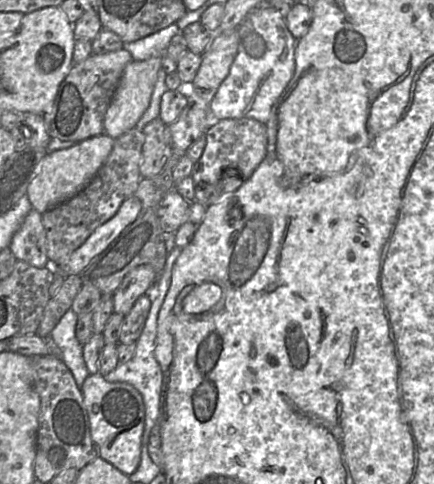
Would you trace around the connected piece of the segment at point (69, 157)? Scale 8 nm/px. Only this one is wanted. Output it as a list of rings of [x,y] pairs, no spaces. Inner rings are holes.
[[[101,134],[78,142],[68,149],[47,152],[39,162],[35,176],[27,188],[26,195],[32,207],[44,214],[84,190],[109,156],[113,145],[113,138],[107,134]]]

